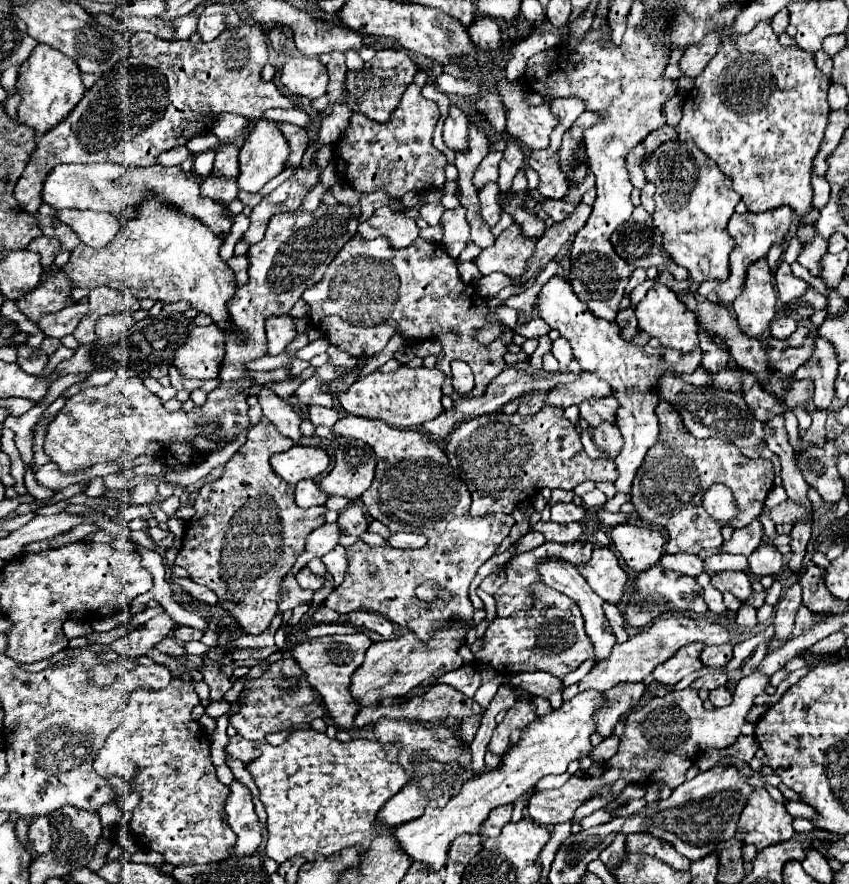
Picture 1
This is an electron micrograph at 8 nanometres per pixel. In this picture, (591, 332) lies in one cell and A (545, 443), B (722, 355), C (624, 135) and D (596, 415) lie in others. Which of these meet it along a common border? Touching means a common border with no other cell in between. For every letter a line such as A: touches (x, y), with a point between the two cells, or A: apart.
A: touches (615, 469)
B: touches (702, 355)
C: touches (586, 303)
D: touches (617, 409)

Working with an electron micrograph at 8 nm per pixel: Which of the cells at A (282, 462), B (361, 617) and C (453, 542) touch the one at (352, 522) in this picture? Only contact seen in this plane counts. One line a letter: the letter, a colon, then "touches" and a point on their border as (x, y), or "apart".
A: apart
B: apart
C: touches (364, 510)

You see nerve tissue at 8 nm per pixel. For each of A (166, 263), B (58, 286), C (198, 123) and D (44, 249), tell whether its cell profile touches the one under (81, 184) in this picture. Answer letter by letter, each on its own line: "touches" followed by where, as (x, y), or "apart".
A: touches (175, 210)
B: apart
C: touches (90, 163)
D: apart

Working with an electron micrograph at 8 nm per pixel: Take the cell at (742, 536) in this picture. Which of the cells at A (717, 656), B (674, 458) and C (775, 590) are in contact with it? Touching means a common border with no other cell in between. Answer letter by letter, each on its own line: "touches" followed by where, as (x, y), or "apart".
A: apart
B: touches (750, 522)
C: apart

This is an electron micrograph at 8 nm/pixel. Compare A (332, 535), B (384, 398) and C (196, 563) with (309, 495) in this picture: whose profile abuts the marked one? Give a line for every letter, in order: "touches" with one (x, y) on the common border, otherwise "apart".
A: apart
B: apart
C: touches (303, 507)

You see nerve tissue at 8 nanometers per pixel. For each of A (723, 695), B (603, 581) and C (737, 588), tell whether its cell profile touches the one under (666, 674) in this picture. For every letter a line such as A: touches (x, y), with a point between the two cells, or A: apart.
A: apart
B: apart
C: apart

